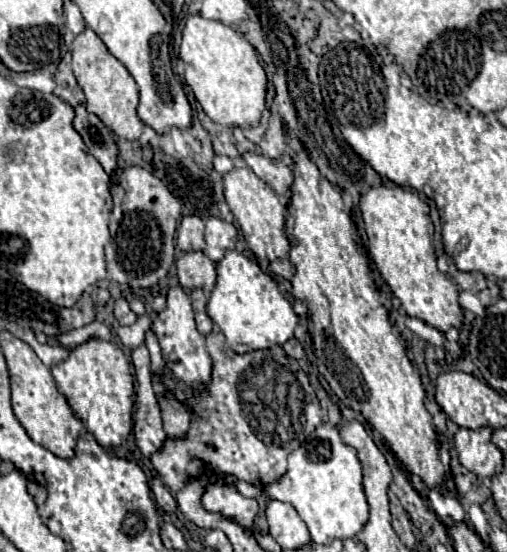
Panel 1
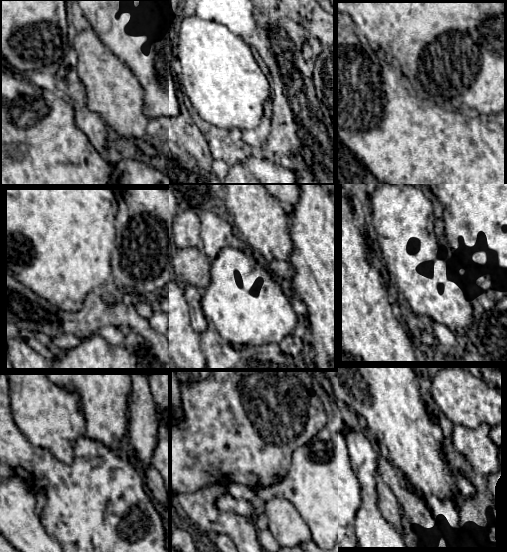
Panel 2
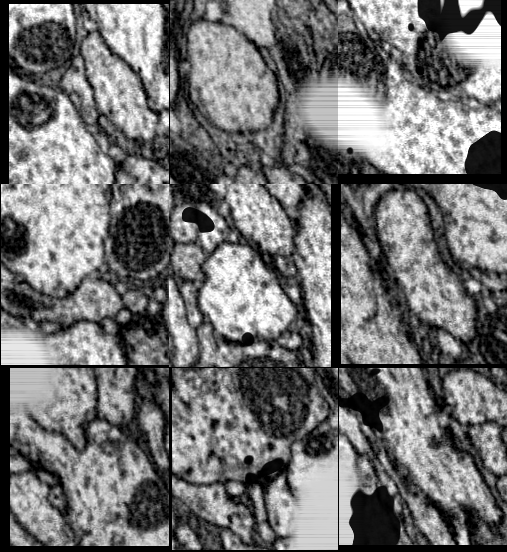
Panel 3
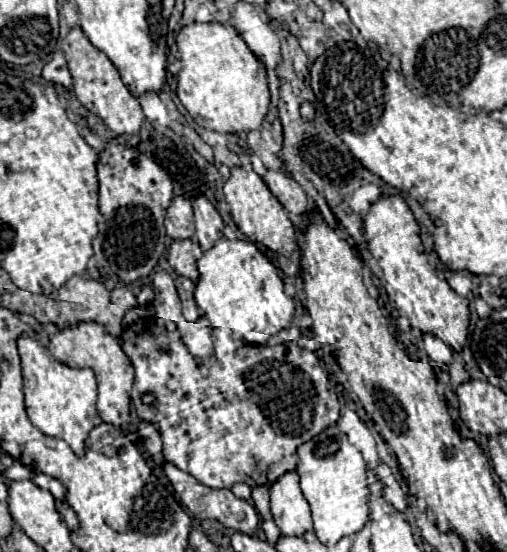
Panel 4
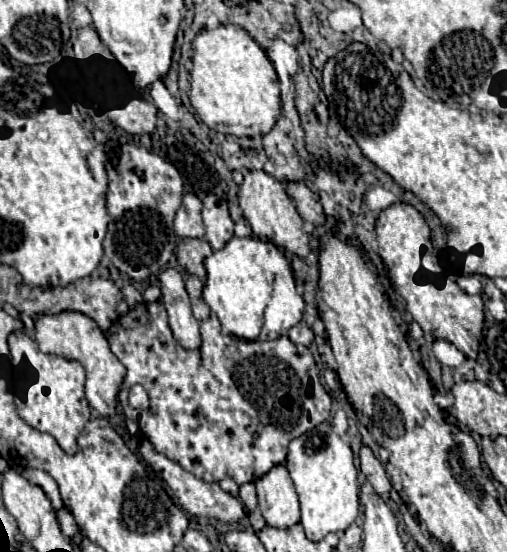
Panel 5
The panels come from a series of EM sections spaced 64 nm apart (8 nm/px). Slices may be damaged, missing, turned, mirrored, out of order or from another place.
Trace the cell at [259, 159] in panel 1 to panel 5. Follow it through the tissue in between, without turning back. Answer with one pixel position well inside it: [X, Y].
[308, 206]

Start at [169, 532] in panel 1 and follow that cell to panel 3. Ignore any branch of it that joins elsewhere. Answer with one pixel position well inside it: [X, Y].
[186, 537]

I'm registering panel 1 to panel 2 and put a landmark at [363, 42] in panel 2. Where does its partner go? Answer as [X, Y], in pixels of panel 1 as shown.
[366, 40]

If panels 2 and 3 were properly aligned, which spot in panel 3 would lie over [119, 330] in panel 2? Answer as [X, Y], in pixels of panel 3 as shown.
[114, 320]

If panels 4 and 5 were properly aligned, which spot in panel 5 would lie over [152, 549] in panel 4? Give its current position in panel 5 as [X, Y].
[142, 547]

